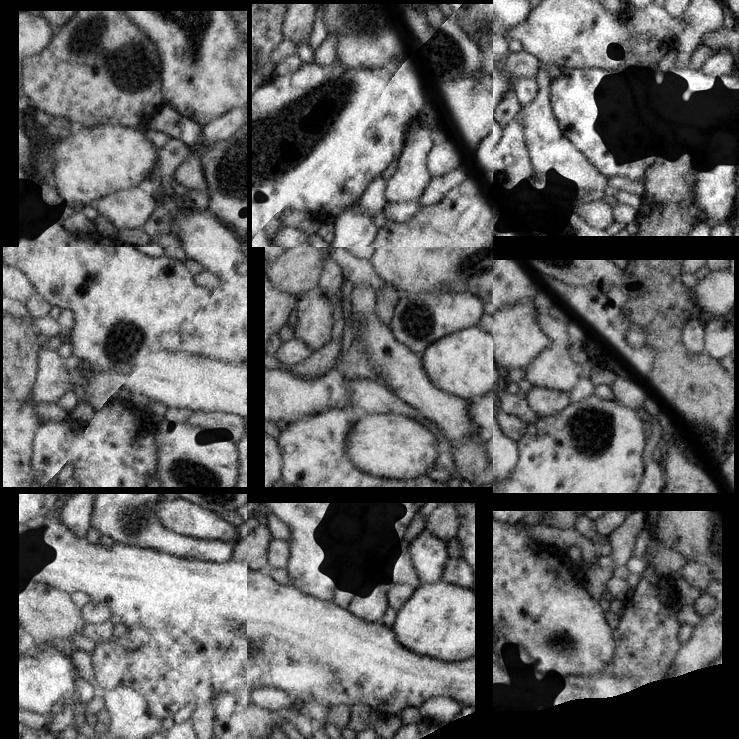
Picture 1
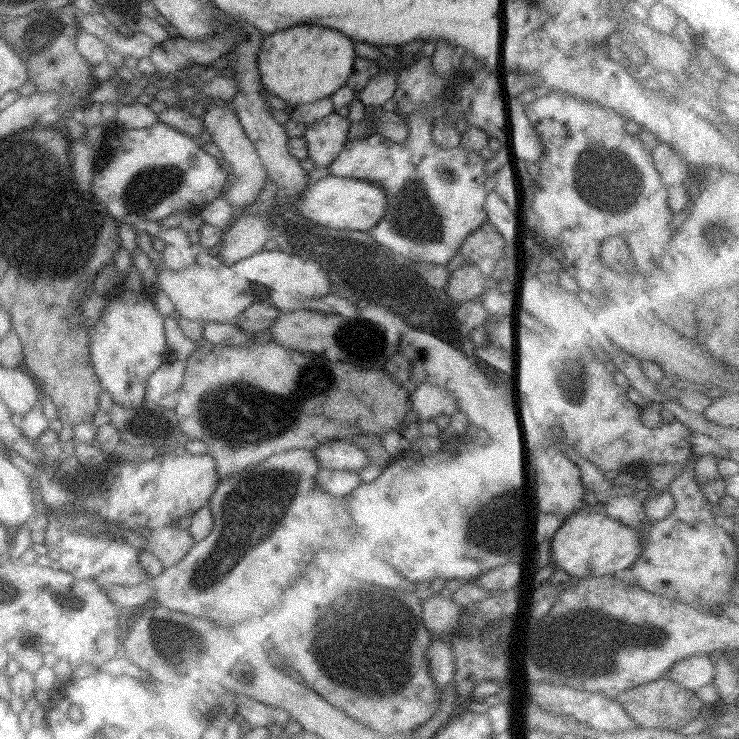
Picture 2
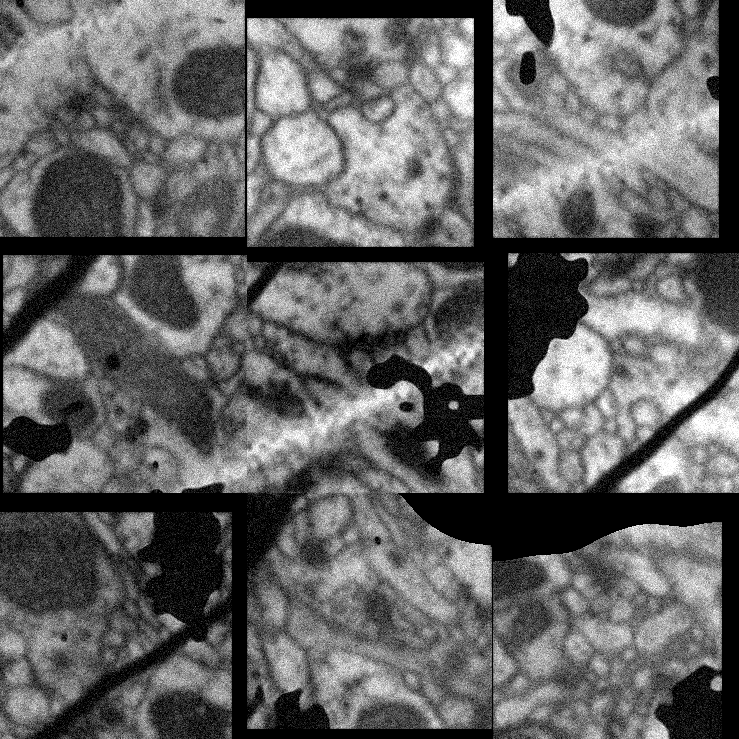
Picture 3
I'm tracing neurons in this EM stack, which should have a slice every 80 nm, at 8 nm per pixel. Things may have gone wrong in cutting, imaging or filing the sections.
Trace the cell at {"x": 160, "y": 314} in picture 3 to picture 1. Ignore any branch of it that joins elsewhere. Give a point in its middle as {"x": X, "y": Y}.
{"x": 312, "y": 457}

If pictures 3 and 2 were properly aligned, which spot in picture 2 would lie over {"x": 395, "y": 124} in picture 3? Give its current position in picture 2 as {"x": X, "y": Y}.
{"x": 678, "y": 514}

